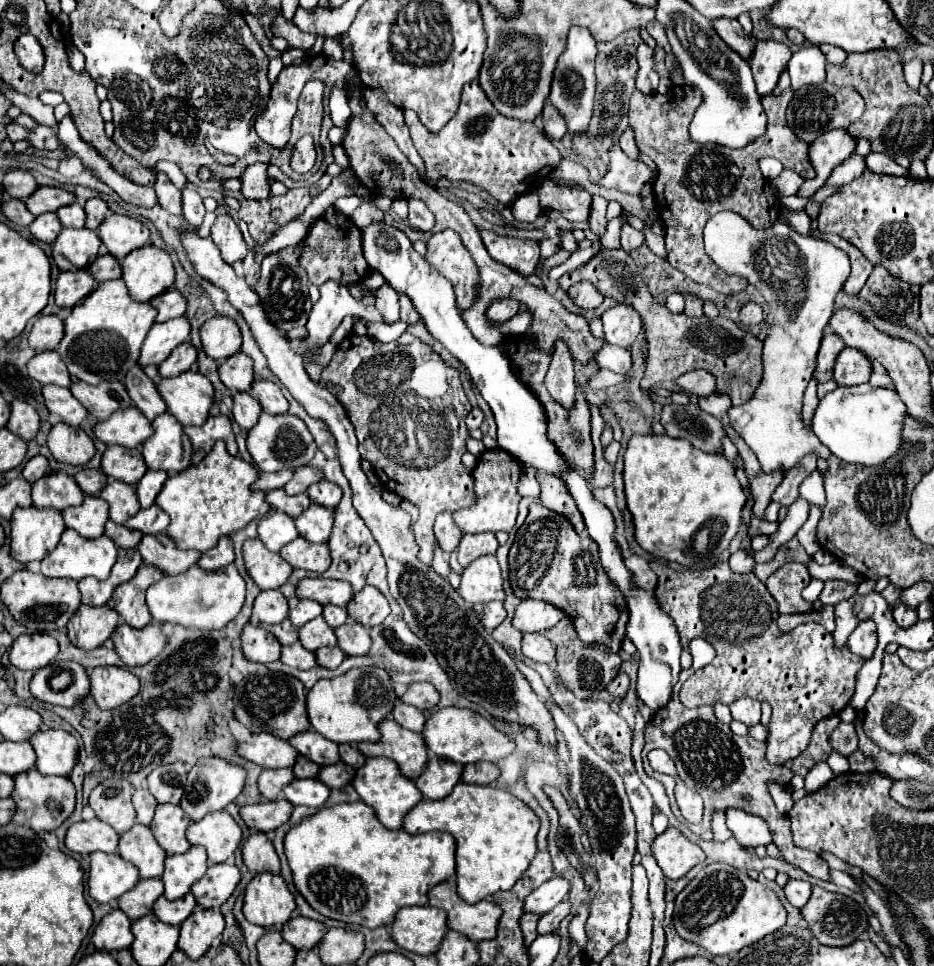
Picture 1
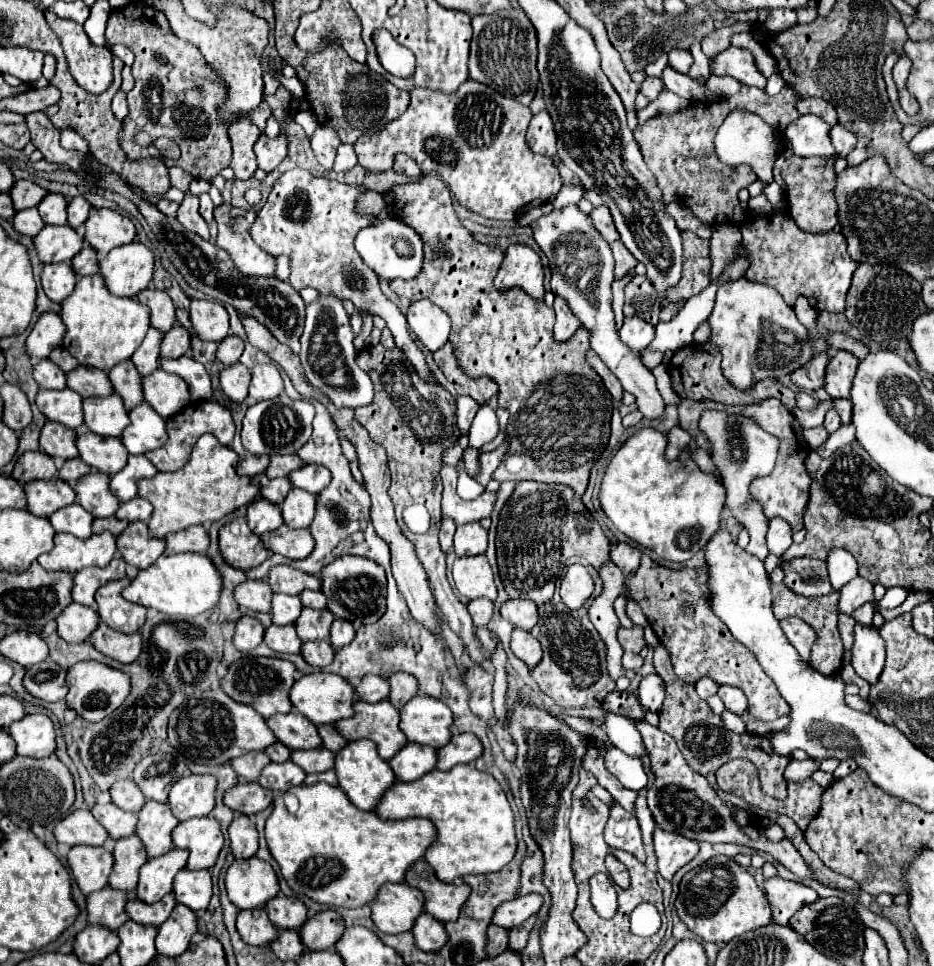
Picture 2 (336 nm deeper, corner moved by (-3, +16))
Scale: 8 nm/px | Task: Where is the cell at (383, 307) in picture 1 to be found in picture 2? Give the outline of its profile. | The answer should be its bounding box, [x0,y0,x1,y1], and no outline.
[407,300,451,352]

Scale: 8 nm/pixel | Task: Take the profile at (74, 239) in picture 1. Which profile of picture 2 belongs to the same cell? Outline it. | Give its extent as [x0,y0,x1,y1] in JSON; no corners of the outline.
[33,226,83,264]

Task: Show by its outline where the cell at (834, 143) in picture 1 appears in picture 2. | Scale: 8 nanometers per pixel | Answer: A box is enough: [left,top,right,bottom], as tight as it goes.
[783,114,835,157]

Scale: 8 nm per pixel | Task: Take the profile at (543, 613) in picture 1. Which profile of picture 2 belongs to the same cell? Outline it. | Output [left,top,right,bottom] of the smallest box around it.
[501,598,539,630]

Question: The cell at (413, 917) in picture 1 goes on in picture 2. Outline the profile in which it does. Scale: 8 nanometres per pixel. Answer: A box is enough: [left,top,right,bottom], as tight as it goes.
[371,882,423,934]

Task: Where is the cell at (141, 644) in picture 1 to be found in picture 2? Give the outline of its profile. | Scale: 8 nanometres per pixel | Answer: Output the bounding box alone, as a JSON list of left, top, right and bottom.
[91,624,141,664]

